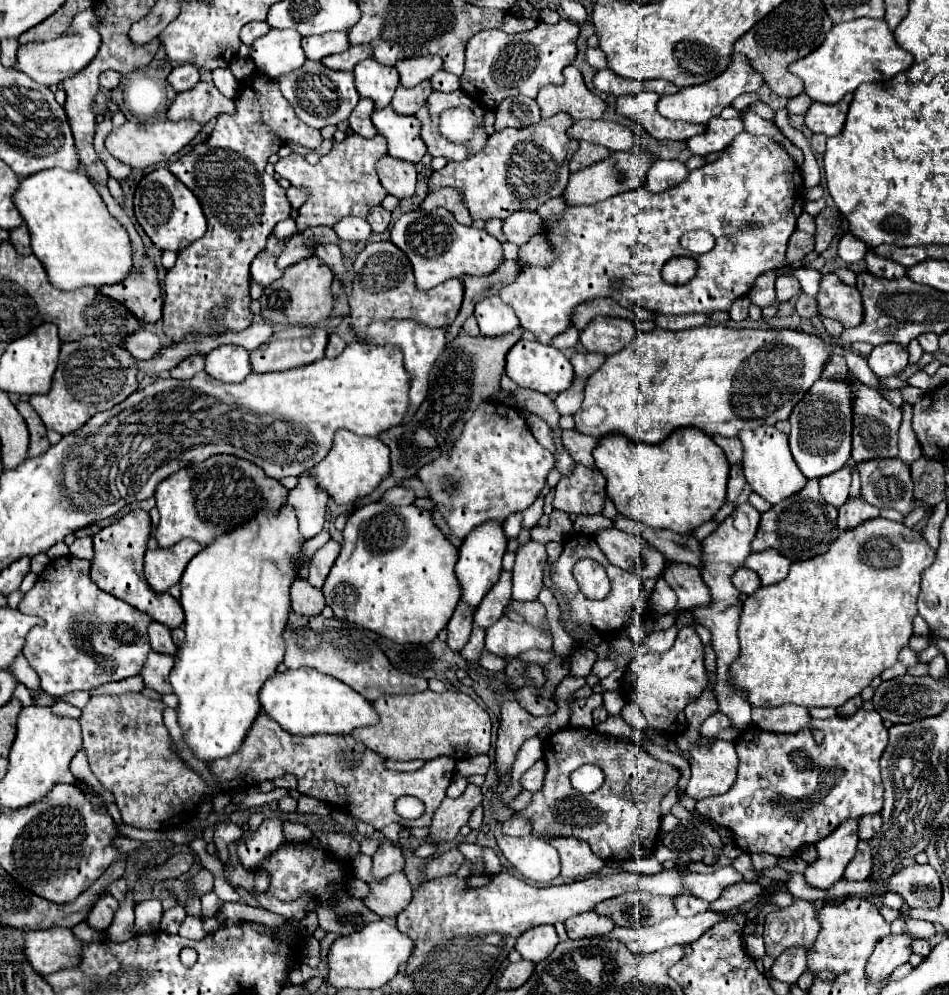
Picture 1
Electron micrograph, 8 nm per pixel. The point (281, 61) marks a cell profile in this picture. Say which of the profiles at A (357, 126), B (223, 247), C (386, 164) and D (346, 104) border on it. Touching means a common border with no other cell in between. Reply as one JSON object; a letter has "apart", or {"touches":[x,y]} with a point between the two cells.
{"A":"apart","B":{"touches":[266,75]},"C":"apart","D":{"touches":[292,71]}}

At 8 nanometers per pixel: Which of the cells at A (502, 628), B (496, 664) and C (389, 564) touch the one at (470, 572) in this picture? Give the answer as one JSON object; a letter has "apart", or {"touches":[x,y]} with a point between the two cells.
{"A":"apart","B":"apart","C":{"touches":[457,577]}}

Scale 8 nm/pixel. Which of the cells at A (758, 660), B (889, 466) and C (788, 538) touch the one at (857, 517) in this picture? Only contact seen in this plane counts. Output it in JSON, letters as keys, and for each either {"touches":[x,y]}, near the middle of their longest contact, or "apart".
{"A":{"touches":[860,523]},"B":{"touches":[868,502]},"C":{"touches":[836,520]}}

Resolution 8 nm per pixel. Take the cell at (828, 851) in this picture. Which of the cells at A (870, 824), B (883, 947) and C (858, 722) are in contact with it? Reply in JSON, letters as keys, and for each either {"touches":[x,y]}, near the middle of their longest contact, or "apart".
{"A":{"touches":[857,830]},"B":"apart","C":{"touches":[836,828]}}

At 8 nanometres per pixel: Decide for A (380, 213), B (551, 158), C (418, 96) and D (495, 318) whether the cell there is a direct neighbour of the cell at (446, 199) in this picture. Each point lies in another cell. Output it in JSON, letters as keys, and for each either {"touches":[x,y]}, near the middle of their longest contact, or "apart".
{"A":"apart","B":{"touches":[460,195]},"C":"apart","D":"apart"}

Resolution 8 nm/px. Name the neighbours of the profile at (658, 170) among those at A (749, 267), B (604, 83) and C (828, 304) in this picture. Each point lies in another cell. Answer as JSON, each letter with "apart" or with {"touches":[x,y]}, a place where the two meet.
{"A":{"touches":[668,188]},"B":"apart","C":"apart"}

